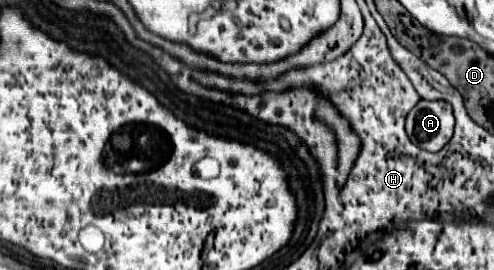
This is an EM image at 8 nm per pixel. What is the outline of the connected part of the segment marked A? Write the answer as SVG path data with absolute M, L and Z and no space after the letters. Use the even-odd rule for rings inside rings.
M420 100L406 118L406 132L410 140L428 150L442 150L454 134L454 114L448 102Z

